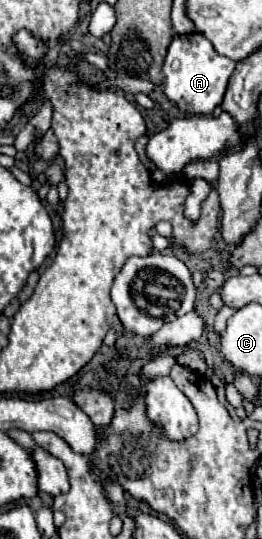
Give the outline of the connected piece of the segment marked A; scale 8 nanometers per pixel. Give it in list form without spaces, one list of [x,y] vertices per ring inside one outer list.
[[[198,32],[176,36],[168,48],[164,60],[164,92],[170,102],[174,102],[180,112],[186,114],[212,114],[220,106],[230,74],[234,72],[234,62],[228,56],[222,56],[214,46]]]

